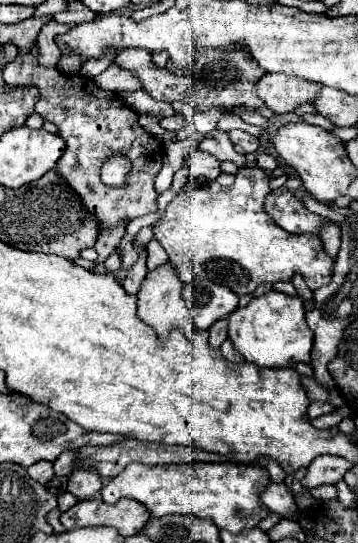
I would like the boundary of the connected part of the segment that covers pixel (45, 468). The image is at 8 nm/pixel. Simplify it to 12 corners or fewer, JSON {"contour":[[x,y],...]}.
{"contour":[[39,461],[29,475],[47,485],[53,479],[53,463]]}

